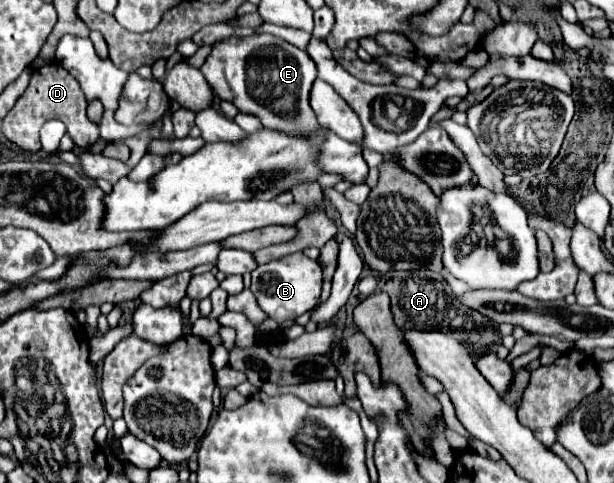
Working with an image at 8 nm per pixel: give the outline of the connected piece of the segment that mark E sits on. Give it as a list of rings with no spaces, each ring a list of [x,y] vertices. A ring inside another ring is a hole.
[[[267,33],[231,37],[213,43],[213,51],[203,63],[201,73],[219,99],[231,101],[241,113],[259,117],[265,129],[289,133],[291,137],[317,137],[317,133],[321,137],[321,125],[309,105],[309,91],[317,77],[317,67],[307,51]],[[247,55],[249,59],[245,59]]]

